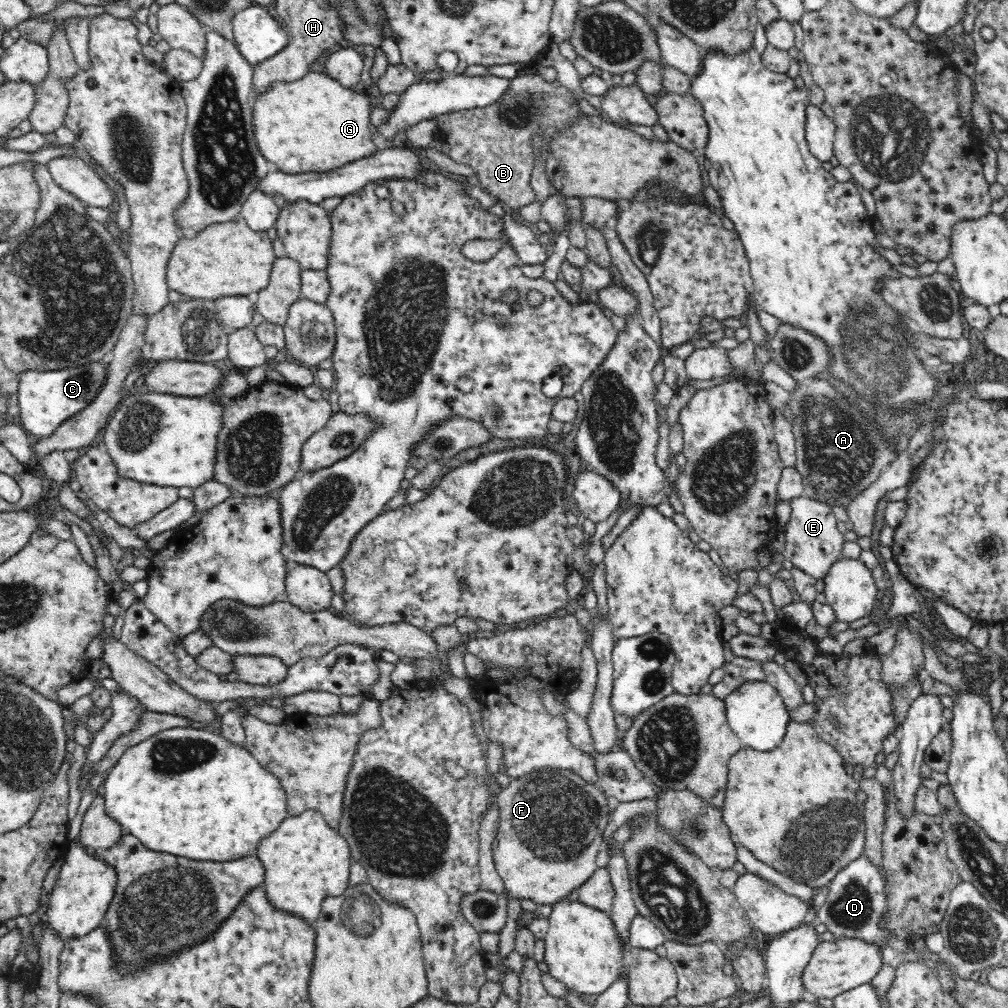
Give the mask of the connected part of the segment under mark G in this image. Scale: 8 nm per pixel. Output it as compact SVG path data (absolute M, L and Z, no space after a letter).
M321 72L308 73L304 78L300 78L298 82L292 84L276 84L263 98L253 98L254 104L254 135L257 143L257 148L270 165L272 169L282 171L286 174L299 175L304 173L325 173L335 171L336 169L345 167L347 164L359 161L360 159L374 156L376 152L380 152L374 143L375 129L372 126L372 103L364 94L356 94L352 90L343 88L336 80L329 78L326 74Z

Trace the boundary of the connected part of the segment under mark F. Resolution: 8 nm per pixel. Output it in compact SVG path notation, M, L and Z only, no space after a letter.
M540 769L522 779L512 779L510 785L497 794L497 806L501 822L493 843L493 860L512 896L530 899L538 905L555 905L596 872L596 856L609 824L608 800L599 785L584 781L572 771Z

